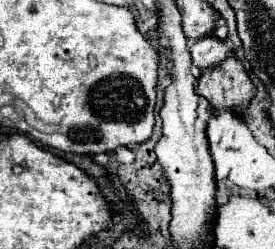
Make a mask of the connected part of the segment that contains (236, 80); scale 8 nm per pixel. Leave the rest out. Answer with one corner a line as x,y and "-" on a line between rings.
230,53
218,67
200,71
196,91
206,97
214,109
242,111
256,93
256,87
246,75
240,59

